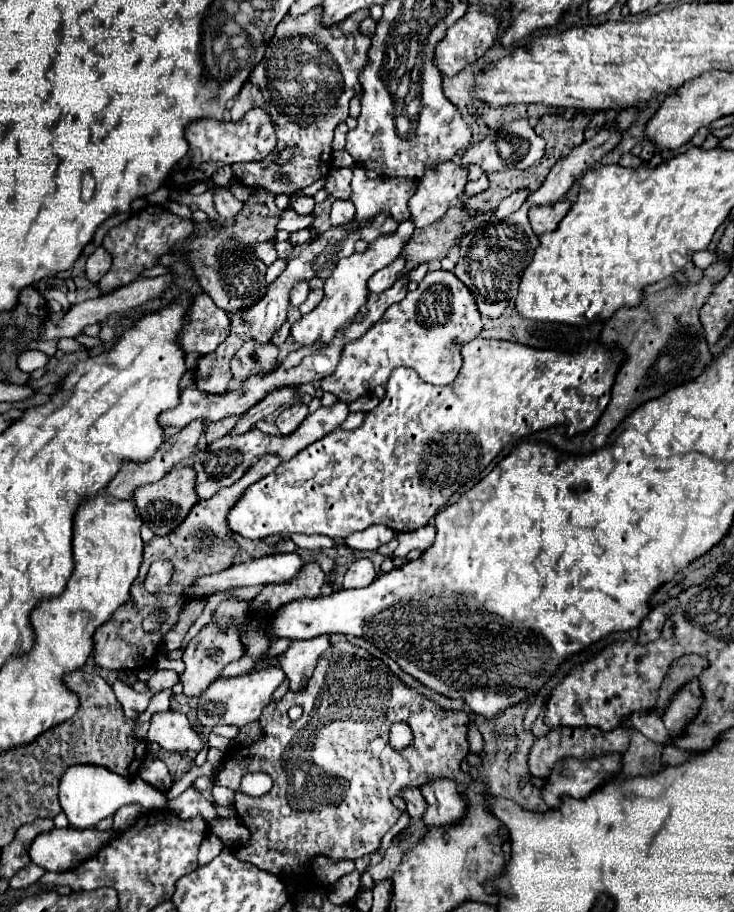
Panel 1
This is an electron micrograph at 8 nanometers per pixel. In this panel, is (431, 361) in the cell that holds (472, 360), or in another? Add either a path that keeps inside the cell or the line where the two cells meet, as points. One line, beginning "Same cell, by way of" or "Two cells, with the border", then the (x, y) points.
Two cells, with the border (455, 380), (457, 379), (457, 376), (459, 376), (459, 372), (461, 371), (463, 365), (461, 350), (465, 347), (465, 344), (471, 343), (473, 341)

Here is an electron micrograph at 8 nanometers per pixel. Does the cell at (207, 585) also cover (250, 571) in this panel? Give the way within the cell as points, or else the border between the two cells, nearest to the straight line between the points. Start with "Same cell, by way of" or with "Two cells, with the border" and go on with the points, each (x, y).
Same cell, by way of (229, 575)

